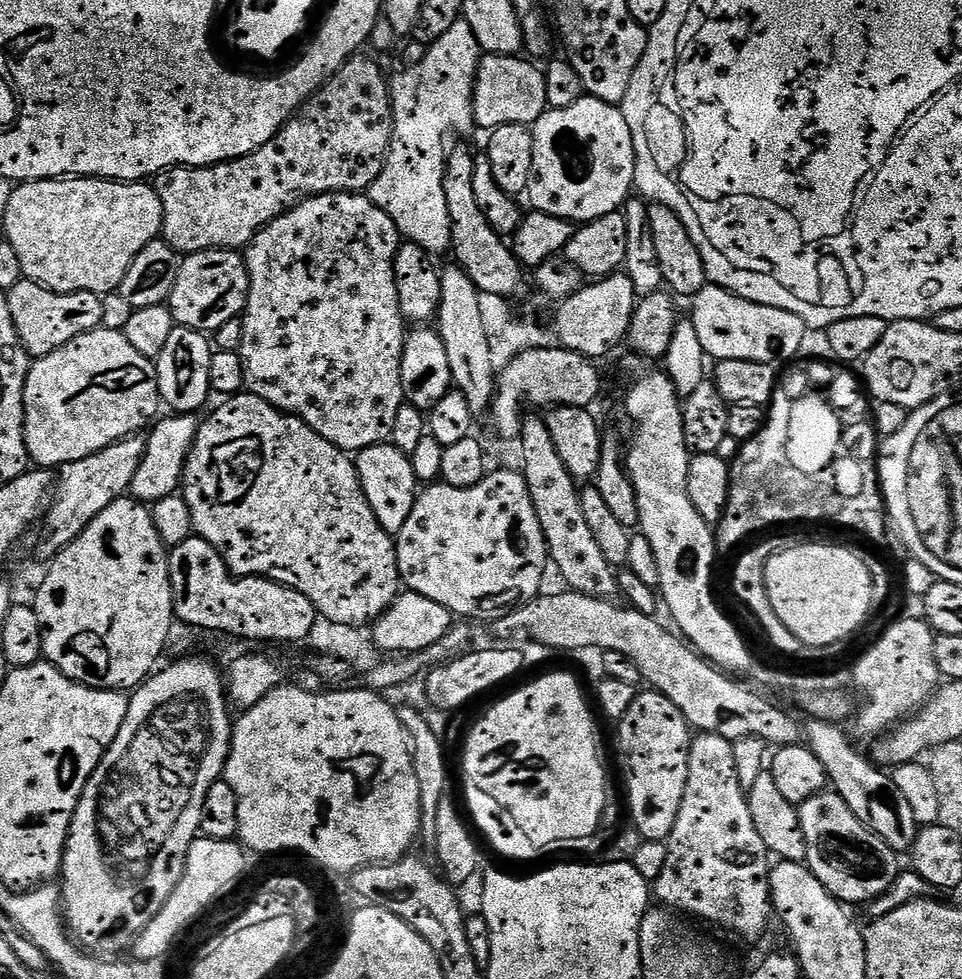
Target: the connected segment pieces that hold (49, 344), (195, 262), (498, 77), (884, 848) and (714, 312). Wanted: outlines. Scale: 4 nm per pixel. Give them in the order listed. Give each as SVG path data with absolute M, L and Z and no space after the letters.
M22 279L7 289L6 295L14 330L21 346L32 358L49 356L54 350L66 346L66 342L74 342L74 338L102 325L104 301L95 292L55 292L32 280Z
M214 248L211 252L193 252L185 255L180 261L178 278L174 282L174 290L170 297L172 319L179 327L192 328L195 332L213 334L224 328L232 319L239 317L244 311L244 303L248 301L248 267L239 251Z
M485 55L476 72L476 90L472 94L472 115L475 123L485 130L507 124L536 123L543 112L549 111L546 102L546 78L543 71L531 64L533 61L520 60L519 55Z
M836 791L819 792L814 798L798 805L798 811L802 834L806 838L808 869L812 871L814 878L818 878L818 882L822 882L822 886L826 886L826 890L834 899L845 906L868 904L871 900L876 900L879 896L884 896L887 892L891 893L895 889L896 880L902 871L901 857L886 841L878 838L878 834L874 834L866 824L862 823L858 814L854 814L854 810L846 806L846 802Z
M708 284L698 295L691 297L690 319L698 330L698 342L713 361L749 360L766 362L776 366L779 360L792 360L804 344L806 325L798 314L778 310L774 306L755 304L741 296L735 296L719 284Z

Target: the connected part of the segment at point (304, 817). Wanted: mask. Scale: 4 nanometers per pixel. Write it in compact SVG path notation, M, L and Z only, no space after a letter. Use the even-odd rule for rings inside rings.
M285 682L280 687L270 690L270 694L266 694L266 698L262 698L262 702L258 702L258 706L254 706L249 712L243 713L239 719L235 721L232 729L232 749L228 751L228 760L224 764L223 779L228 781L228 785L234 790L234 794L238 798L238 840L245 849L252 848L280 848L281 846L294 846L295 848L304 848L304 853L316 856L316 860L321 860L324 864L332 864L332 868L337 870L351 870L356 868L356 864L386 864L394 860L399 860L401 856L409 851L408 848L412 843L416 844L420 835L420 795L418 794L418 778L414 778L414 766L412 765L412 749L410 741L404 735L404 727L400 721L399 711L393 705L389 704L387 699L379 691L367 690L363 692L360 688L352 688L349 692L336 692L340 690L328 690L332 692L307 692L304 688L295 688L291 682Z

